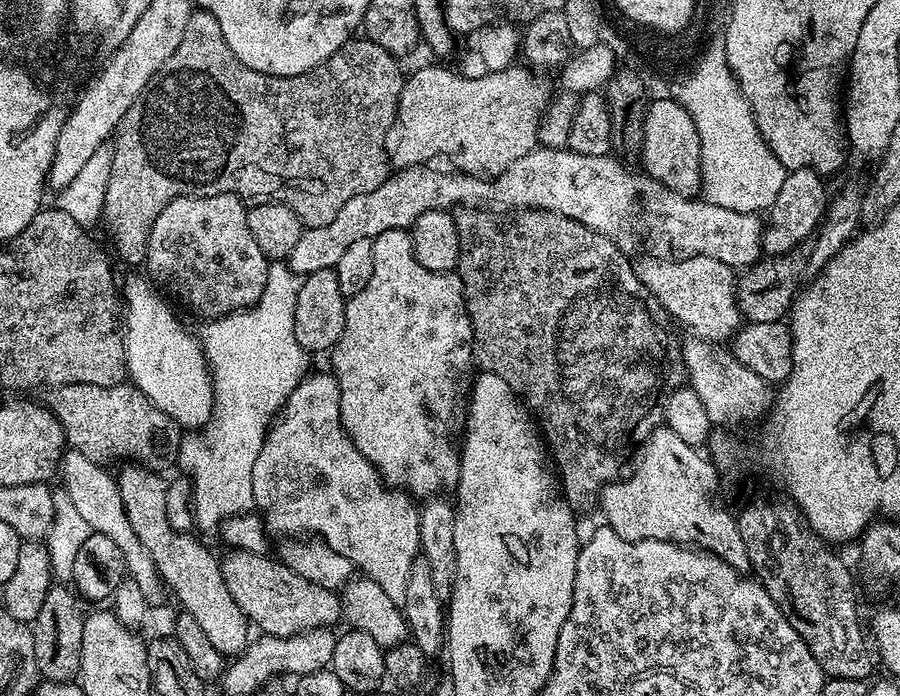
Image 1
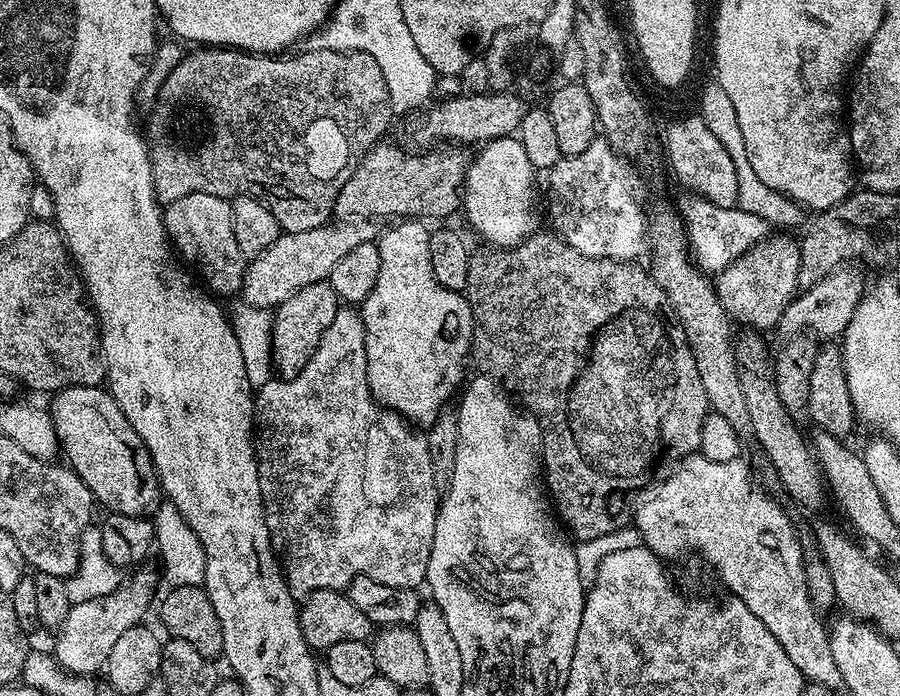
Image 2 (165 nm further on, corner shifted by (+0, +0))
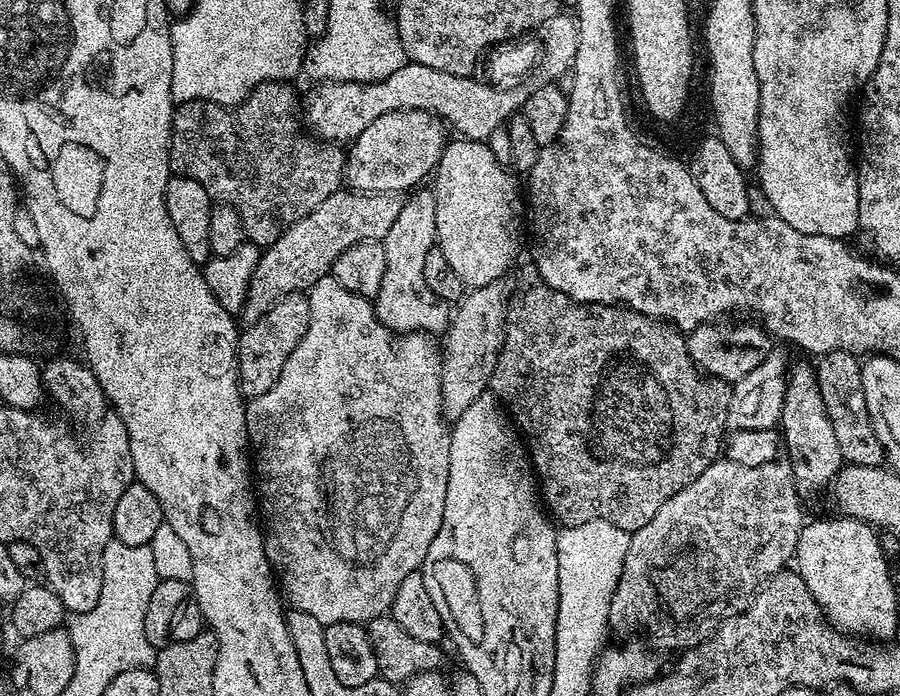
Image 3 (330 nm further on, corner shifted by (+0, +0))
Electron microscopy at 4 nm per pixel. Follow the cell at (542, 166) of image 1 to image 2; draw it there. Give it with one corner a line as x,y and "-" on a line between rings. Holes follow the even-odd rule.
344,218
339,222
329,222
314,230
284,232
262,254
251,257
244,269
243,303
250,308
275,309
277,304
286,302
290,294
298,294
302,286
310,286
319,280
328,280
338,258
350,254
354,246
377,239
378,228
368,218

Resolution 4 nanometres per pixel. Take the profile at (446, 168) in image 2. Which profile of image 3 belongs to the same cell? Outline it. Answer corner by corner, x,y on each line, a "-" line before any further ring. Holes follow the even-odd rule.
337,190
330,194
310,214
294,222
281,236
261,251
260,261
248,283
247,299
242,309
243,323
253,324
270,305
289,296
291,292
303,293
318,278
329,275
332,263
354,242
383,240
394,226
398,210
404,200
391,192
357,194
352,190

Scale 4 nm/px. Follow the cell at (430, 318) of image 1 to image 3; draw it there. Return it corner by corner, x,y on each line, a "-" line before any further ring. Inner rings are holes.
417,187
404,200
402,210
398,210
398,218
394,218
394,226
390,226
383,242
386,250
386,274
382,274
382,286
374,297
376,317
396,334
421,330
429,334
447,333
450,323
449,301
438,298
434,290
426,286
426,277
422,275
426,254
430,254
437,243
435,194
431,187

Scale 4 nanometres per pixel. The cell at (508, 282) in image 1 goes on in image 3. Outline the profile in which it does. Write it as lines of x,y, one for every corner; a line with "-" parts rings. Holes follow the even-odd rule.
535,283
522,289
517,296
515,293
508,301
504,347
500,349
500,357
490,381
491,395
514,417
514,423
526,441
543,503
563,527
582,526
586,522
605,520
631,534
646,526
646,522
650,522
650,518
658,514
662,502
674,498
678,490
690,486
690,482
694,482
694,478
698,478
698,474
702,474
702,470
706,470
706,466
710,466
721,455
726,444
732,384
720,380
717,376
702,374
690,358
685,333
667,320
658,320
655,316
634,312
627,306
580,304
566,294
556,292
546,283

